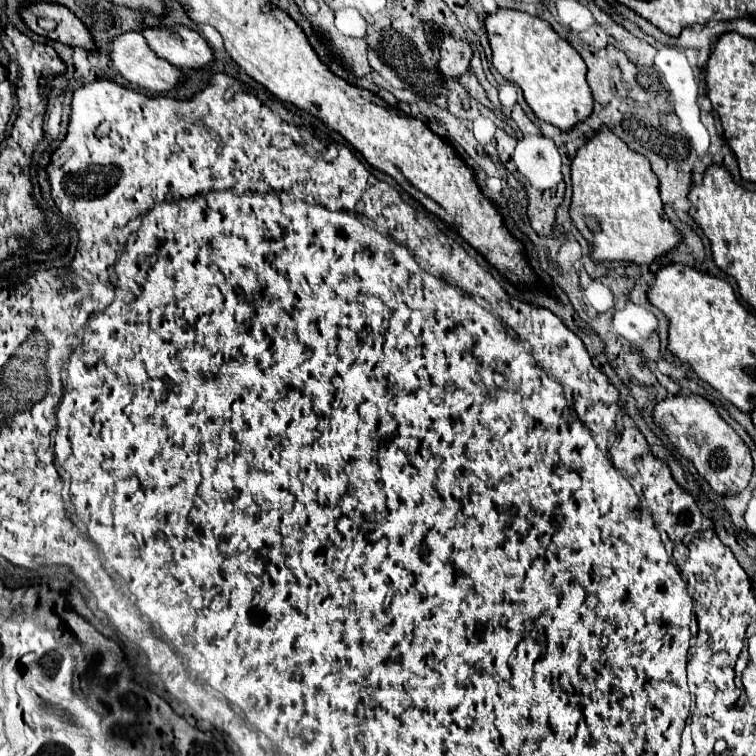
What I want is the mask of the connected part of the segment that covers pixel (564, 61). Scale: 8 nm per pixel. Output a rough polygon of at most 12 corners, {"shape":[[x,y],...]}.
{"shape":[[498,9],[482,23],[496,71],[538,119],[592,113],[586,63],[548,21]]}

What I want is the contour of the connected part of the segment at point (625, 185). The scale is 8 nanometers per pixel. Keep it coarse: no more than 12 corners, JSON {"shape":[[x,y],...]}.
{"shape":[[608,127],[572,159],[592,261],[648,265],[682,237],[648,159]]}

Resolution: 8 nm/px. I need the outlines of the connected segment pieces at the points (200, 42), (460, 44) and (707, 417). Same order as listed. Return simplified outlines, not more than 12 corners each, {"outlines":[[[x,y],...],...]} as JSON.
{"outlines":[[[186,25],[142,29],[150,49],[180,69],[200,69],[212,49]],[[444,35],[438,61],[442,77],[460,79],[470,67],[466,41]],[[694,393],[654,407],[656,427],[722,497],[748,487],[752,457]]]}

